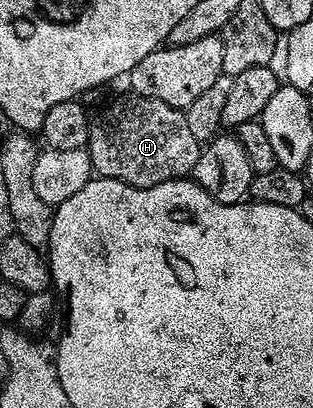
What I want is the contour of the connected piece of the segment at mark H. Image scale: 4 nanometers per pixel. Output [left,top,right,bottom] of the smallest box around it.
[88,93,200,187]

